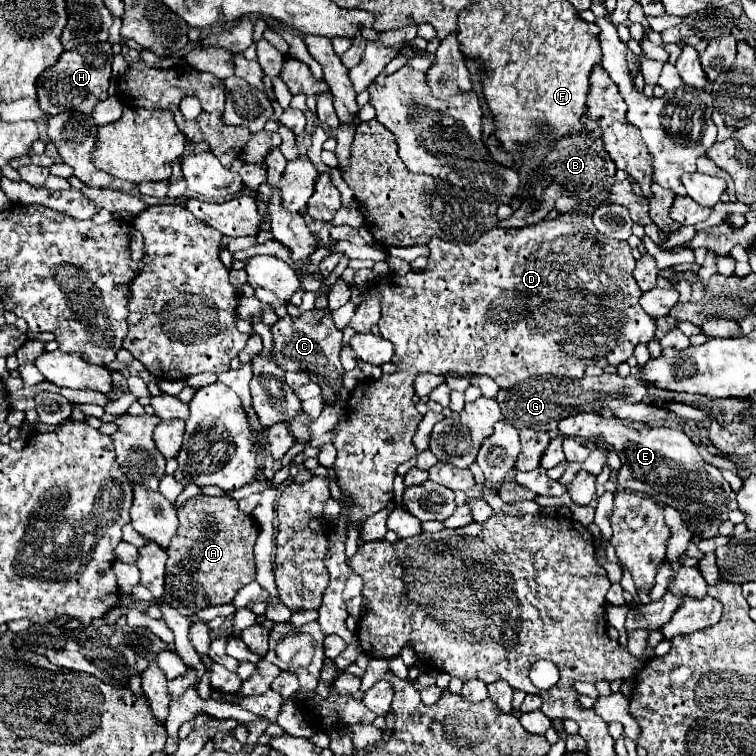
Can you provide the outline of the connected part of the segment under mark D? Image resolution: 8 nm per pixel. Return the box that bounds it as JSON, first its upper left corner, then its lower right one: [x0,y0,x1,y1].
[319,211,655,643]

